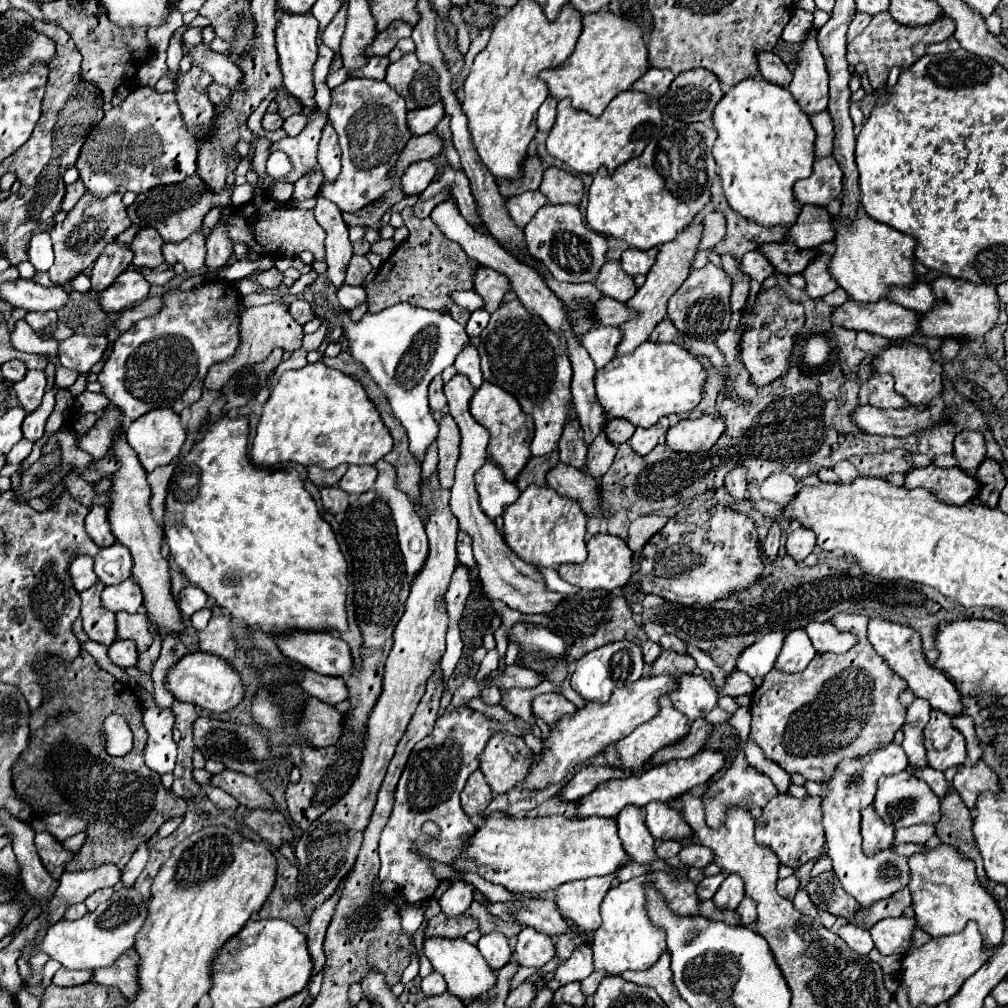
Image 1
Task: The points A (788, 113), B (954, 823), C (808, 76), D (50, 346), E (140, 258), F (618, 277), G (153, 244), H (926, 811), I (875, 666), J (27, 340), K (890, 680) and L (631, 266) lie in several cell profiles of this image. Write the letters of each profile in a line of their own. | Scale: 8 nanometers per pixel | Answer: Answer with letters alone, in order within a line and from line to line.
A
B
C
D J
E G
F
H
I K
L

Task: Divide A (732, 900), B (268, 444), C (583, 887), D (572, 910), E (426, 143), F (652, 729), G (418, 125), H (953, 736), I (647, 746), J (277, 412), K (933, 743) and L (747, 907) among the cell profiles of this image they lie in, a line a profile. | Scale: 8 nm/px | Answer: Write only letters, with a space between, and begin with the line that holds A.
A
B J
C D
E
F I
G
H K
L

